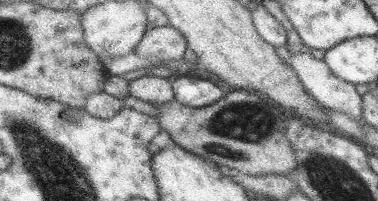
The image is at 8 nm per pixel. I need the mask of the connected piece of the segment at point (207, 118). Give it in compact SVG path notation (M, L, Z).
M234 89L231 93L226 93L218 102L204 108L192 108L183 105L176 99L164 104L154 105L157 106L157 115L154 117L157 118L161 129L171 136L172 142L204 157L212 164L229 166L252 176L260 176L261 174L289 176L289 172L297 167L296 151L293 150L293 146L285 135L286 122L291 115L285 111L284 107L277 105L268 97L248 90Z

